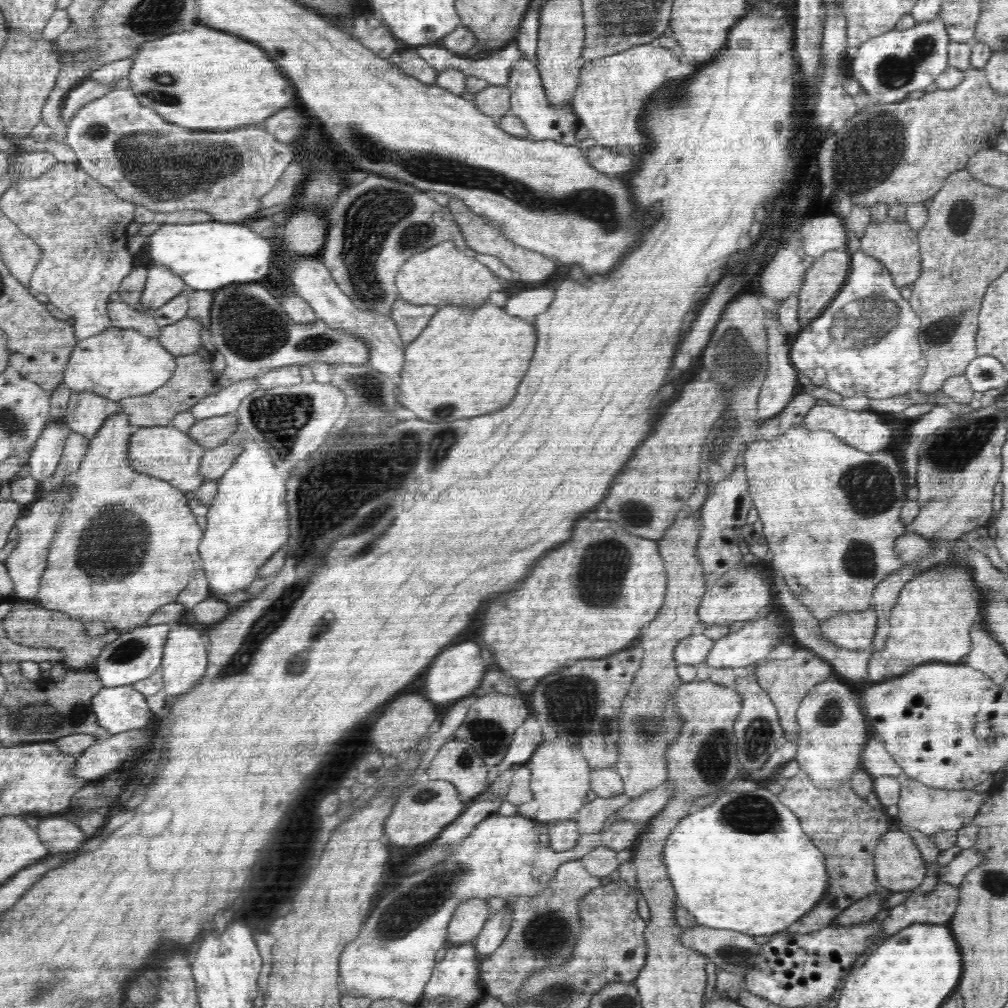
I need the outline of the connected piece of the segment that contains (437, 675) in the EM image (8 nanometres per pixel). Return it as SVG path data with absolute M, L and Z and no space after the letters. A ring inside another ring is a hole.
M472 640L448 646L444 648L432 666L428 668L426 674L426 698L434 705L458 702L458 700L473 694L480 687L484 674L486 674L486 664L480 655L480 646Z

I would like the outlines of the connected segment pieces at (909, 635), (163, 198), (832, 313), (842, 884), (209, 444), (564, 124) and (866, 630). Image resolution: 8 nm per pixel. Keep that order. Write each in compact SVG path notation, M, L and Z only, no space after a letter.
M950 559L940 566L944 566L944 570L928 570L910 580L904 586L898 604L892 608L889 620L892 628L884 650L886 668L892 676L910 672L924 662L961 663L970 654L970 630L982 606L978 600L980 590L970 574L971 569L965 564Z
M117 86L104 96L88 102L82 108L78 108L76 114L68 122L65 143L71 146L76 153L77 162L82 169L96 181L100 181L100 184L112 189L116 196L119 196L122 200L143 206L153 213L177 212L186 207L188 210L201 210L208 213L212 216L212 221L215 222L238 224L249 223L248 218L254 216L257 210L260 209L262 196L268 194L275 187L277 180L280 180L286 167L297 157L299 152L295 144L286 144L276 140L275 136L264 130L264 126L244 126L244 128L234 128L234 130L228 130L228 132L192 132L192 130L180 128L176 124L168 124L168 122L160 120L160 116L156 116L156 112L152 112L150 108L144 108L137 101L136 95L130 90L129 86Z
M858 250L854 253L851 253L851 270L849 272L848 279L846 283L842 285L842 288L839 290L839 293L834 297L834 300L830 301L830 304L822 311L820 316L817 316L815 319L809 321L806 326L797 333L796 340L792 344L792 349L790 349L789 357L791 363L795 366L798 373L808 376L814 386L823 386L832 392L840 393L840 396L867 396L870 398L876 398L876 400L882 400L882 398L892 398L898 395L906 395L910 390L917 390L920 386L922 376L927 369L927 362L924 353L922 353L922 348L919 344L919 332L921 329L921 320L920 317L914 312L913 308L910 308L910 304L906 300L902 300L900 296L900 290L894 285L892 281L892 275L886 270L884 264L879 260L864 254L861 250Z
M802 771L787 780L778 799L796 815L803 832L825 856L828 871L826 894L822 896L818 906L814 906L798 922L790 924L786 929L786 932L794 935L798 932L810 934L831 924L845 908L852 906L857 900L880 889L874 872L873 852L880 837L889 832L893 819L885 809L876 809L866 799L858 797L850 785L820 790Z
M235 412L196 421L186 433L207 450L226 443L228 437L236 431L237 426Z
M524 54L513 64L511 77L506 81L510 95L510 114L523 120L534 141L554 140L566 145L576 145L588 138L588 129L577 118L570 104L553 106L548 102L537 63L530 61Z
M875 609L843 612L820 623L821 638L846 650L871 648L878 616Z

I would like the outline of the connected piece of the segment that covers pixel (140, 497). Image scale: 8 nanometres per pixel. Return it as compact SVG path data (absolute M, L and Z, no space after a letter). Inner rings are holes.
M122 410L110 415L89 438L90 446L79 469L70 477L75 484L74 494L56 524L47 567L36 596L36 602L48 610L62 611L82 621L101 620L110 629L118 629L120 634L146 625L145 620L153 611L174 603L176 594L182 592L182 588L203 568L198 550L203 530L189 509L185 491L172 487L166 480L140 474L127 465L129 438L135 429Z

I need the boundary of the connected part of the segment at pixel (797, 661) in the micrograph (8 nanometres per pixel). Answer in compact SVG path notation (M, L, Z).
M808 649L795 650L794 656L789 659L764 660L755 664L757 681L774 703L780 719L780 727L784 729L784 740L794 739L798 736L800 726L797 720L798 707L802 700L811 692L813 687L819 683L824 683L832 674L832 667L822 660L817 654Z

